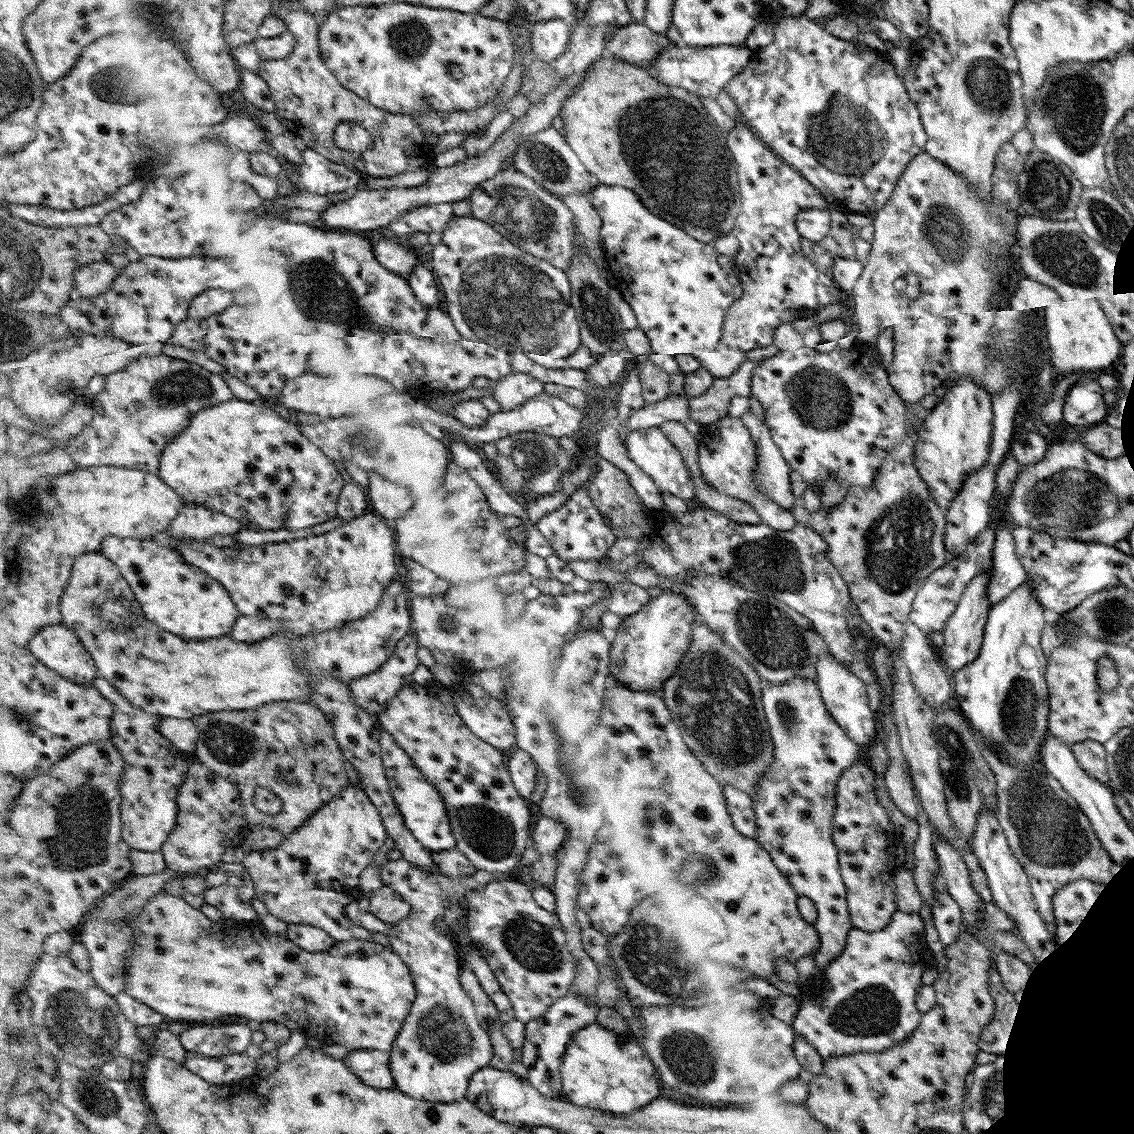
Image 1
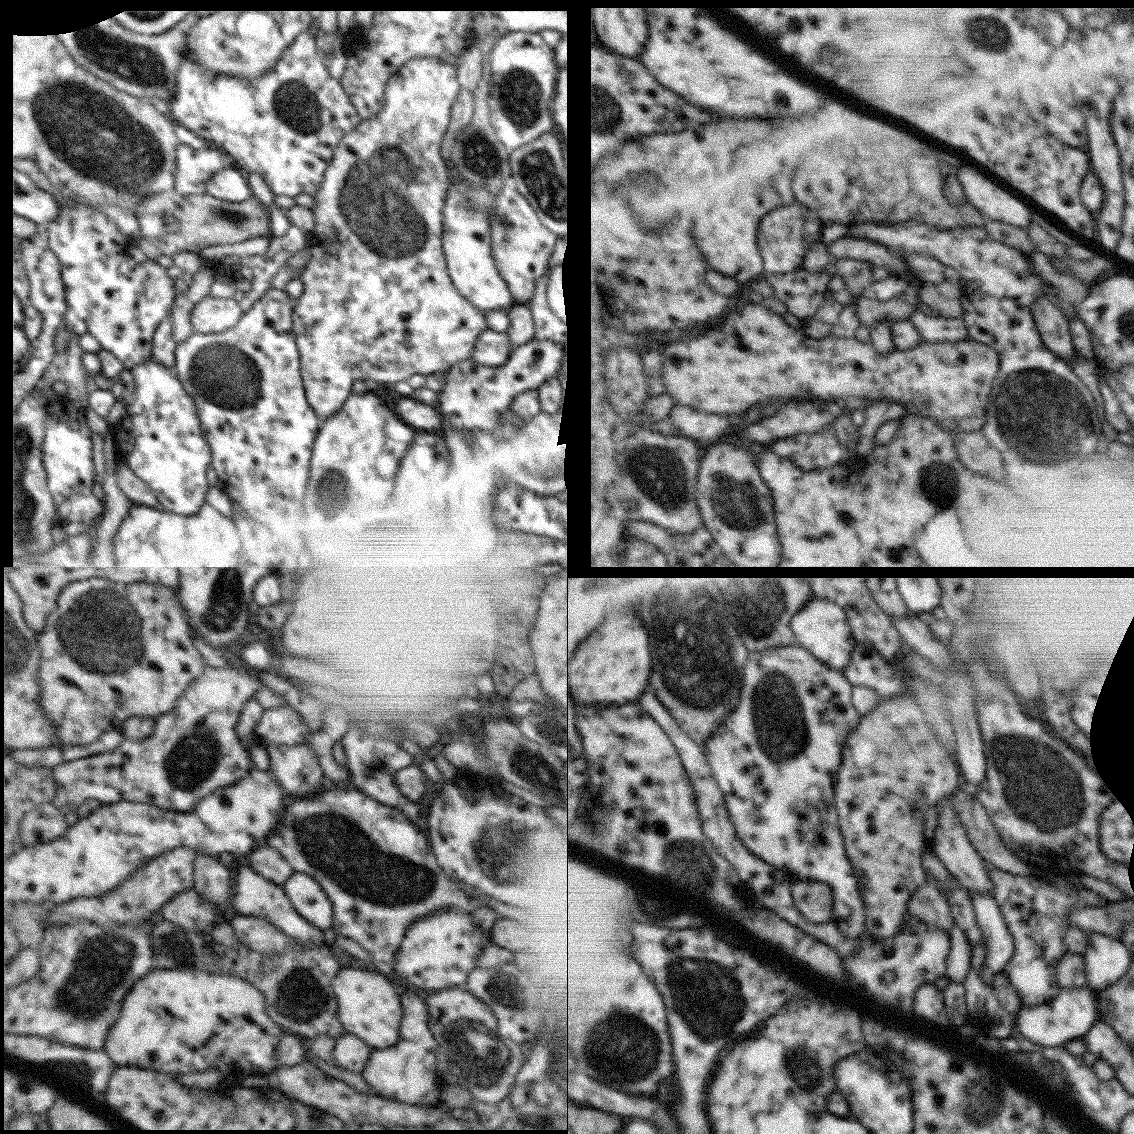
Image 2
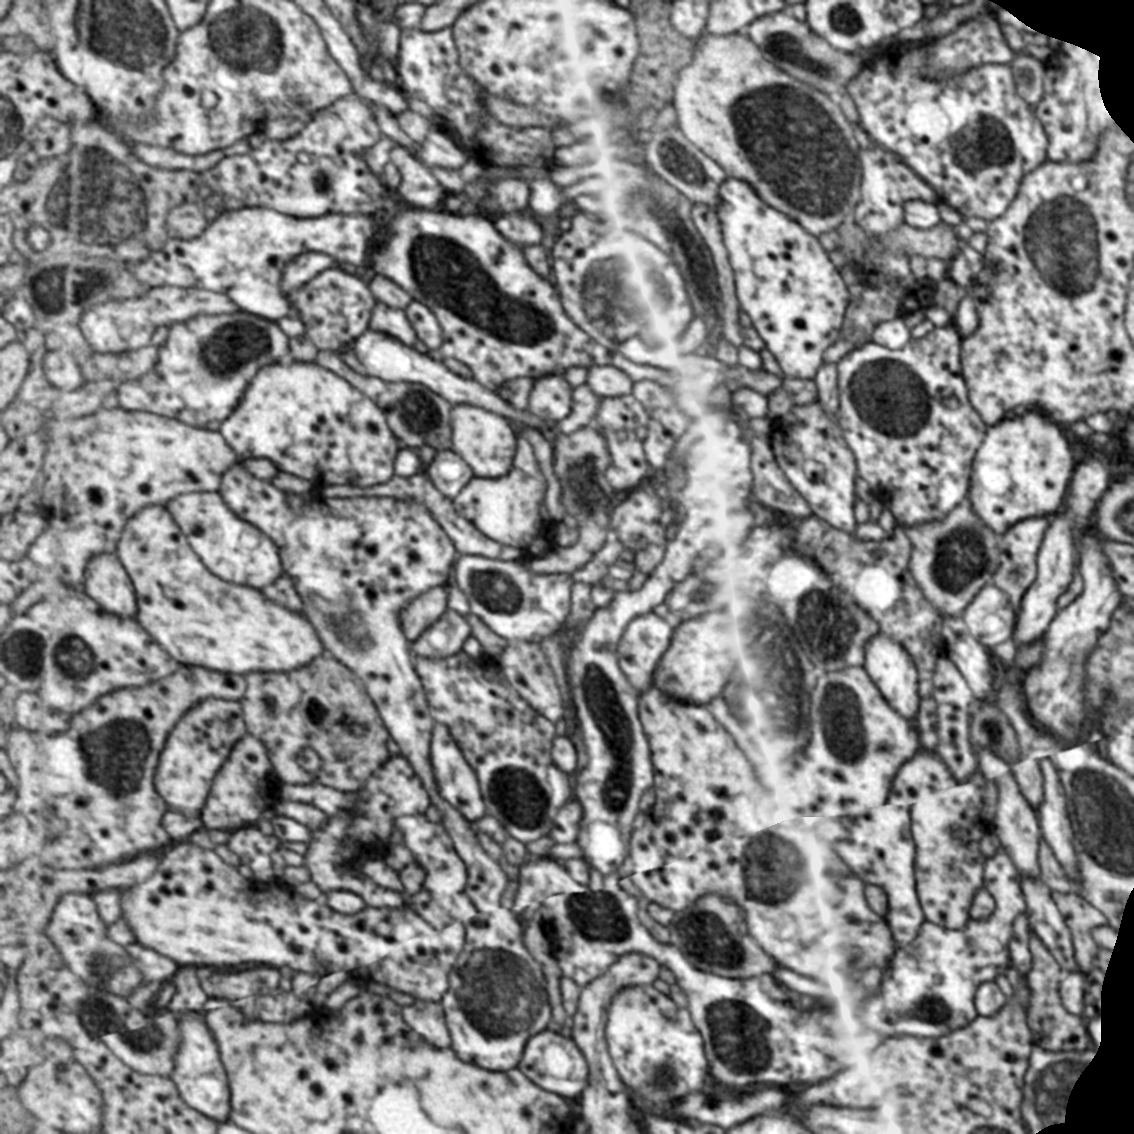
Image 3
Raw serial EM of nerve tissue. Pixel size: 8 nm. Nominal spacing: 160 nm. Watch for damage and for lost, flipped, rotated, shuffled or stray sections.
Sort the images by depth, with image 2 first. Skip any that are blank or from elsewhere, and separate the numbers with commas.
2, 3, 1

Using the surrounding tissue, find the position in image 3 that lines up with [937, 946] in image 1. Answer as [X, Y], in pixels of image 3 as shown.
[1003, 944]

